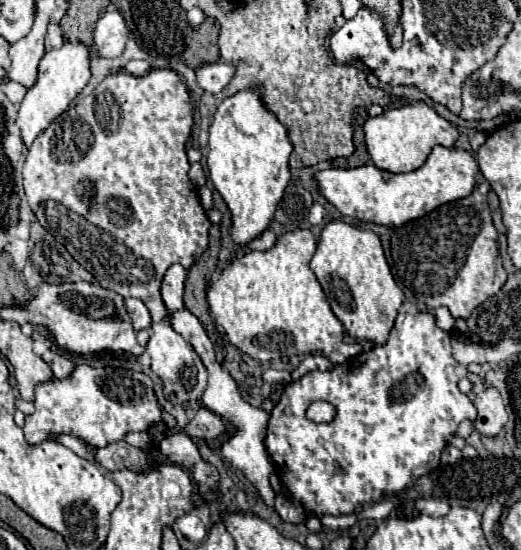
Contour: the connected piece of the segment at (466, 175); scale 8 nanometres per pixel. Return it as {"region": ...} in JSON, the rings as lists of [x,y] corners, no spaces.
{"region":[[[434,146],[428,160],[418,170],[412,170],[412,172],[406,172],[406,174],[386,172],[386,170],[376,168],[370,162],[370,164],[364,164],[360,168],[330,168],[330,170],[318,172],[316,180],[318,180],[318,188],[320,188],[322,196],[332,206],[336,206],[344,216],[358,218],[362,222],[380,224],[380,226],[404,226],[410,220],[416,220],[416,218],[430,214],[432,210],[436,210],[442,204],[466,198],[472,192],[472,188],[476,186],[476,174],[478,174],[478,164],[472,158],[472,154],[458,150],[458,148]]]}

